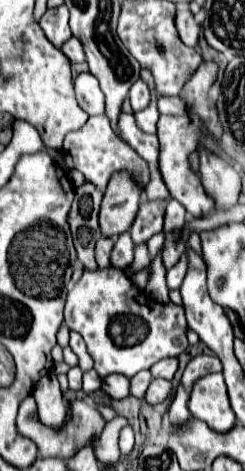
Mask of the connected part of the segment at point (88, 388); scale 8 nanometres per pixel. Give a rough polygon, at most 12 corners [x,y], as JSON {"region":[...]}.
{"region":[[94,369],[83,374],[82,390],[86,394],[101,388]]}

